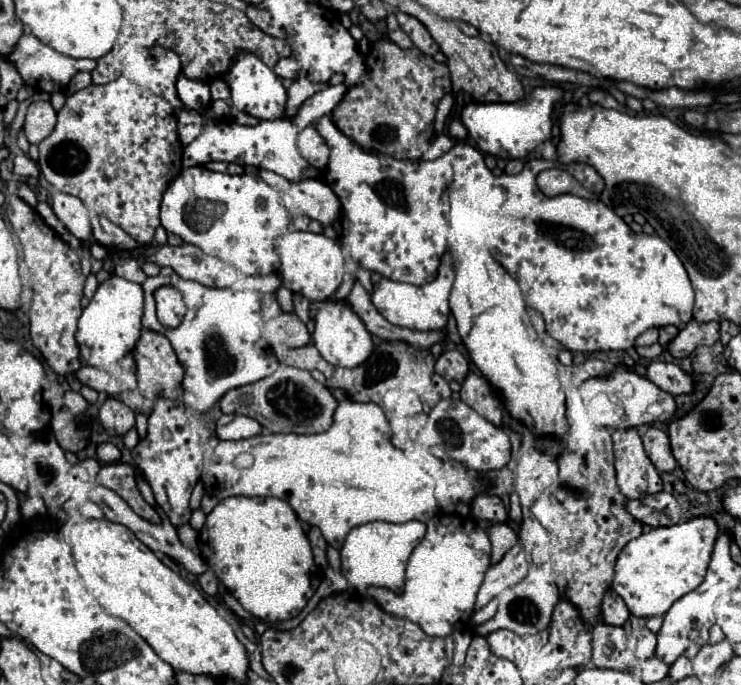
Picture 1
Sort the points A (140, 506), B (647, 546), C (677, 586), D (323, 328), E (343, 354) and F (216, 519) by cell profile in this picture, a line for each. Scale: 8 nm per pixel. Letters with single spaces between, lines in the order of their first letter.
A
B C
D E
F

